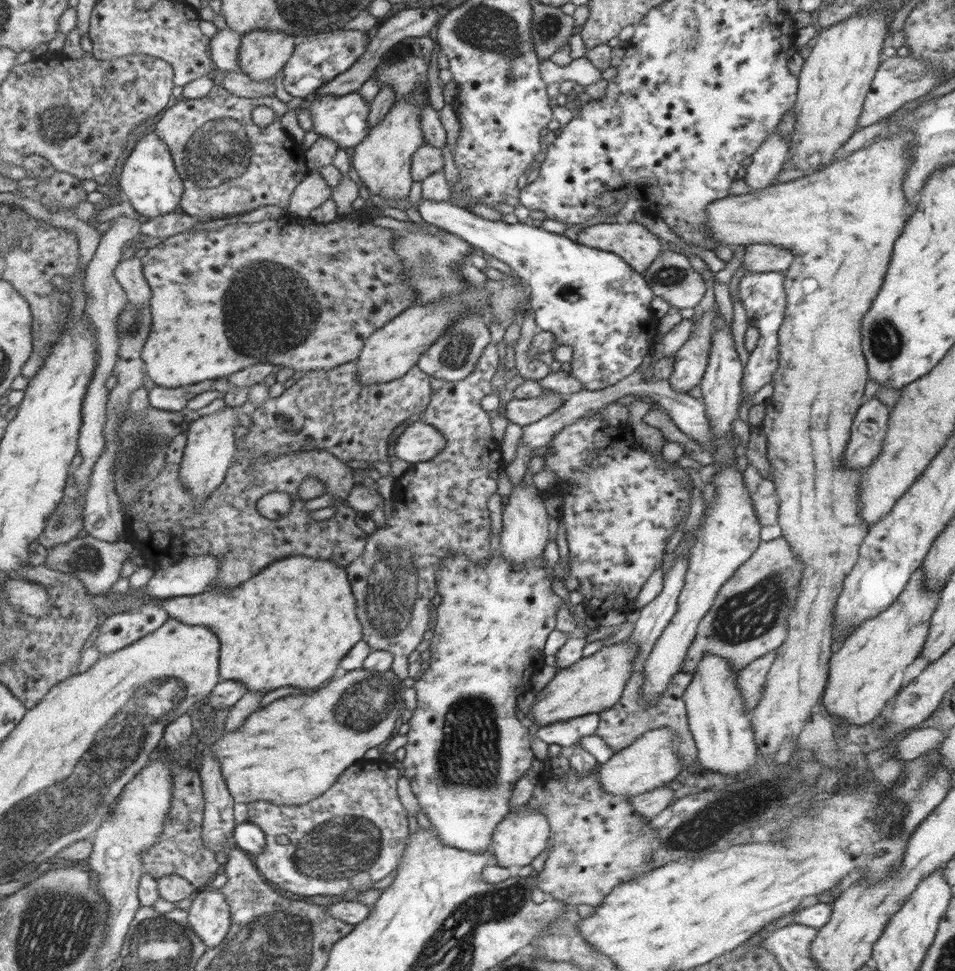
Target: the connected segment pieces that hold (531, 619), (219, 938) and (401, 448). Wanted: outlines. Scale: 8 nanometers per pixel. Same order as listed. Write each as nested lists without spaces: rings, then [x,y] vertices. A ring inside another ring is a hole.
[[[492,554],[490,559],[482,563],[476,563],[467,559],[465,555],[447,555],[442,560],[442,568],[437,572],[437,589],[440,600],[435,607],[435,624],[433,624],[433,635],[429,639],[429,666],[427,670],[414,678],[415,684],[411,689],[415,691],[417,704],[411,712],[411,718],[407,720],[409,730],[405,732],[407,742],[403,746],[405,755],[400,761],[403,765],[403,776],[409,780],[411,792],[415,795],[418,806],[423,809],[425,816],[433,826],[439,840],[447,846],[466,850],[472,853],[485,853],[485,846],[489,844],[489,840],[493,838],[494,828],[501,818],[505,818],[507,814],[507,800],[511,794],[513,784],[517,782],[517,778],[529,768],[533,754],[529,750],[529,740],[527,740],[527,730],[521,726],[521,722],[515,718],[515,700],[517,696],[525,690],[525,686],[529,684],[531,674],[537,668],[537,662],[541,660],[541,650],[547,634],[556,626],[555,612],[559,610],[561,598],[557,594],[553,594],[551,590],[551,582],[547,578],[547,570],[545,570],[545,559],[531,559],[527,564],[519,563],[512,565],[505,560],[501,554]]]
[[[201,889],[188,910],[188,923],[196,938],[208,948],[221,945],[230,934],[232,912],[229,900],[220,889]]]
[[[415,421],[395,439],[393,452],[397,459],[411,463],[432,460],[446,446],[446,437],[426,422]]]

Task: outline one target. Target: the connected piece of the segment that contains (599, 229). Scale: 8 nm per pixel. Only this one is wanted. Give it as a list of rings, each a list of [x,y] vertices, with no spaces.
[[[622,220],[584,225],[577,233],[577,243],[615,253],[638,273],[661,254],[661,244],[645,227]]]

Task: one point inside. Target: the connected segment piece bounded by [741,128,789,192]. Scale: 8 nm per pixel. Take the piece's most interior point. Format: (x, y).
(766, 162)

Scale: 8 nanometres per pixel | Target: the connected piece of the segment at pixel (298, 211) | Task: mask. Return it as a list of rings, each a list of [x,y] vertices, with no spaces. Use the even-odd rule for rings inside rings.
[[[311,171],[295,190],[287,208],[288,213],[297,218],[309,219],[315,210],[332,198],[332,194],[333,188],[327,184],[325,178],[319,172]]]

